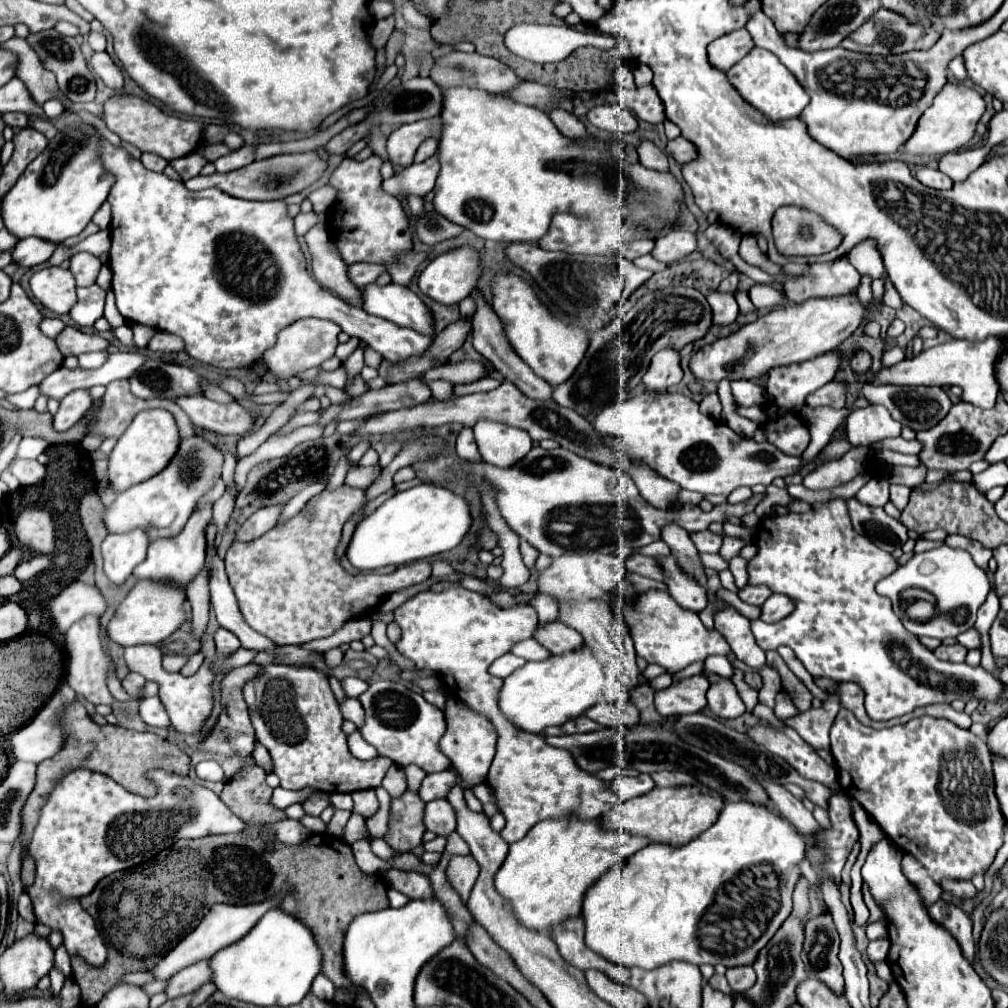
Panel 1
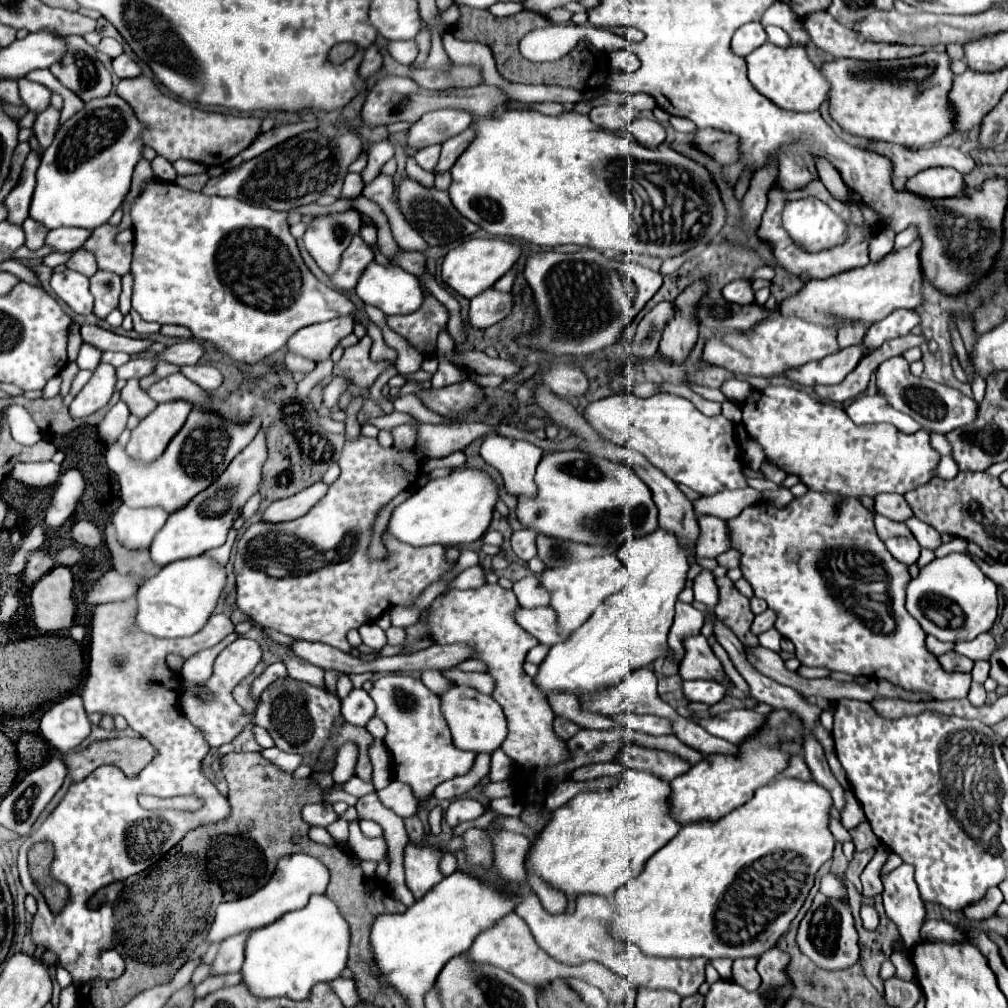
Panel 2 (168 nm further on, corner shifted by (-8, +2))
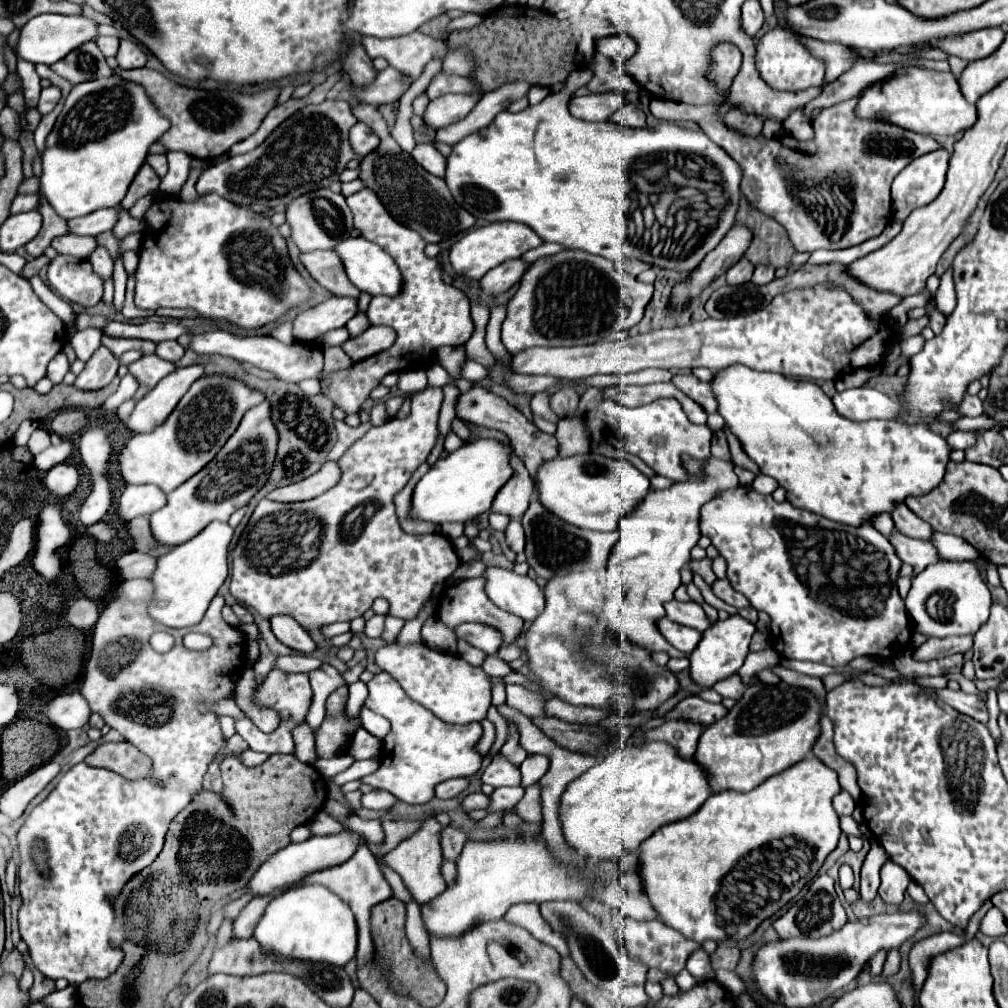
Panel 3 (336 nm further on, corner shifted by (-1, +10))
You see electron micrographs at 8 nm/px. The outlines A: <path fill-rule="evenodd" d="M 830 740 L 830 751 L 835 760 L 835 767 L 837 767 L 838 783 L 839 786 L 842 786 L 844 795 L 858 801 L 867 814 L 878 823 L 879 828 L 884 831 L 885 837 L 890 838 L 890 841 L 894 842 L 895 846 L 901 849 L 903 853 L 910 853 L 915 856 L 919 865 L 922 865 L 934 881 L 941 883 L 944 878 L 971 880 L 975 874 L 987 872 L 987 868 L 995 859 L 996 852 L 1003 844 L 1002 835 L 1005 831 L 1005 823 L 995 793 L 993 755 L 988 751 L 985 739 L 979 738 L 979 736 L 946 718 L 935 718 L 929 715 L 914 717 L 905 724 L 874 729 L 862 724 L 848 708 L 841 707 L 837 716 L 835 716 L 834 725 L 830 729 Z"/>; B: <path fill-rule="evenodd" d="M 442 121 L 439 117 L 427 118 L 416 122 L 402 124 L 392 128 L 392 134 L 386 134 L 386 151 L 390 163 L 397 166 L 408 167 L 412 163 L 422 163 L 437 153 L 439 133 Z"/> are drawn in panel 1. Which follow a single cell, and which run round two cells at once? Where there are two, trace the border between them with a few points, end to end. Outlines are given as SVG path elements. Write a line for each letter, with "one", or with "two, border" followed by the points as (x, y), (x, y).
A: one
B: two, border (437, 138), (429, 136), (419, 144), (413, 158), (415, 162)

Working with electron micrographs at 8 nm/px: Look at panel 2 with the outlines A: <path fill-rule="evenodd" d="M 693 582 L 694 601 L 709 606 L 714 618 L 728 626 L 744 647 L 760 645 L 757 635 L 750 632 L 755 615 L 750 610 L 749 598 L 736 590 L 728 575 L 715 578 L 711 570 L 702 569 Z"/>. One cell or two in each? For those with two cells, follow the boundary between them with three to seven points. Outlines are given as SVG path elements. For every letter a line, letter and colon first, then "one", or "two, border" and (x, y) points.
A: two, border (715, 578), (717, 601), (711, 609)

